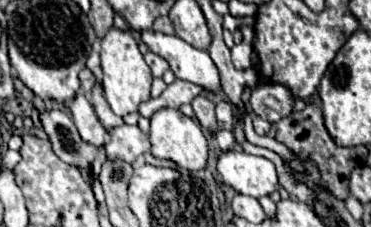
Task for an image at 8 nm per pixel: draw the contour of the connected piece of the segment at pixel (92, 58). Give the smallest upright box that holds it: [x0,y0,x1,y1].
[86,51,103,83]

